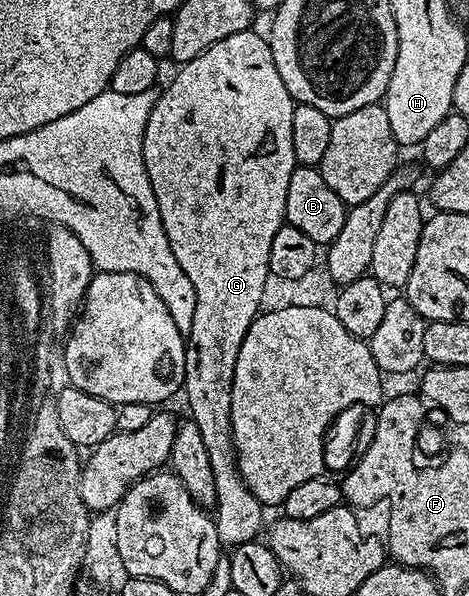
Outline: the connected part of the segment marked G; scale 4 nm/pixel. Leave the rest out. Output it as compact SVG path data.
M249 28L234 32L234 36L210 44L206 52L183 63L172 83L160 90L160 99L150 112L144 133L144 163L158 200L164 237L196 293L194 324L190 324L184 348L186 372L182 394L188 397L190 421L198 424L210 455L216 493L214 521L218 540L224 548L253 541L266 522L265 507L250 492L236 466L230 420L232 377L238 348L242 348L250 324L262 310L260 301L269 274L270 244L278 228L285 225L286 188L298 164L290 136L294 103L290 92L286 92L286 84L282 84L282 76L278 76L278 68L274 68L267 37L254 31Z

